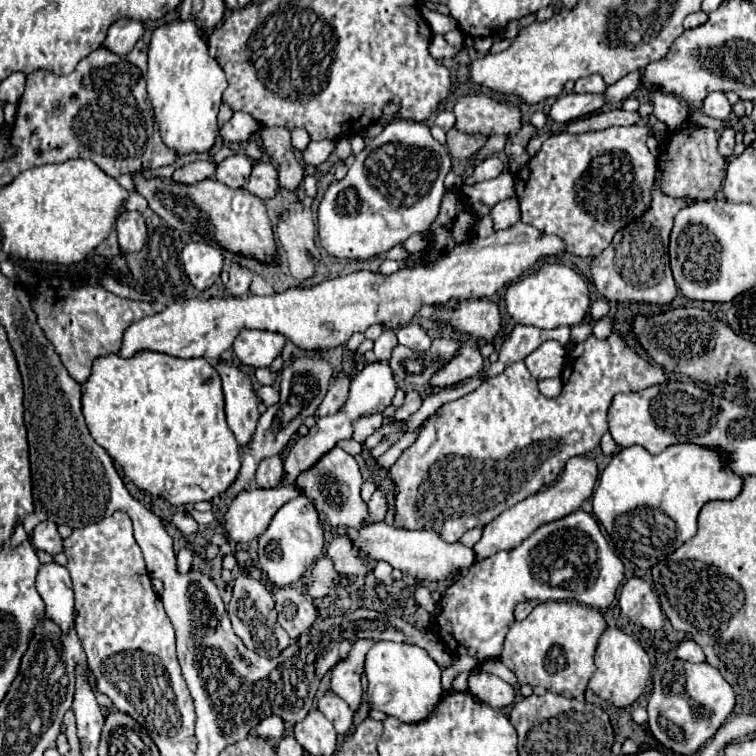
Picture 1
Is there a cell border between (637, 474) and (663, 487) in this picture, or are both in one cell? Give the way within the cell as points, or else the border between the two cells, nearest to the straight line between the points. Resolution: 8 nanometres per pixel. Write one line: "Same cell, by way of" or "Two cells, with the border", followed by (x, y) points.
Same cell, by way of (650, 479)

